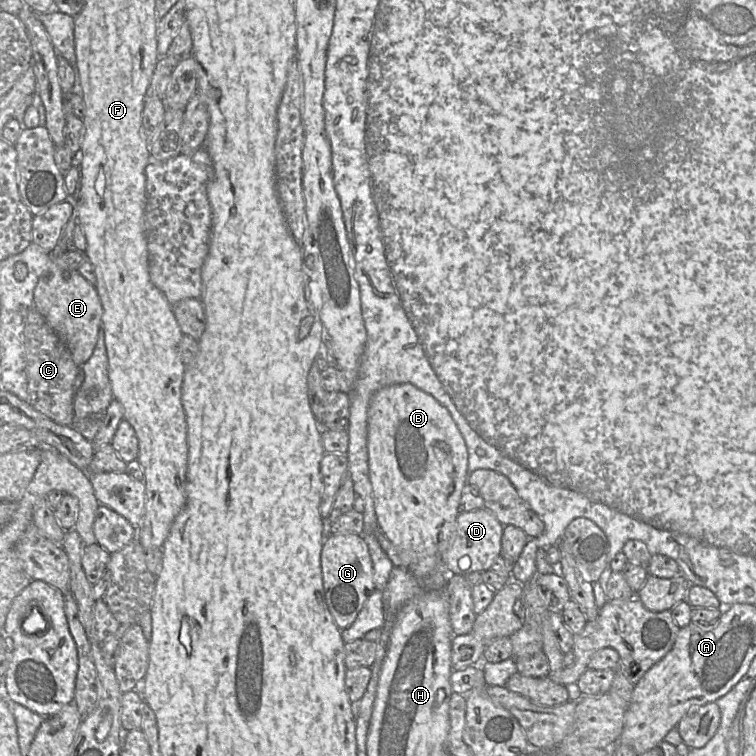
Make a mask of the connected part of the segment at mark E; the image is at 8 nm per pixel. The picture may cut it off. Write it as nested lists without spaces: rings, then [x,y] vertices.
[[[74,208],[74,215],[64,226],[56,251],[52,254],[51,264],[39,278],[34,289],[34,307],[63,340],[71,352],[75,364],[81,367],[92,356],[97,344],[103,310],[95,286],[89,283],[77,270],[56,261],[59,254],[76,250],[73,242],[73,231],[76,224]]]

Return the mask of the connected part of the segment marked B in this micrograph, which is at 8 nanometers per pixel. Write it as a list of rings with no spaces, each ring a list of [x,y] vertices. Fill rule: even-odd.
[[[396,384],[379,389],[372,397],[368,454],[377,525],[397,550],[417,555],[407,569],[422,580],[442,564],[442,553],[455,535],[459,502],[468,476],[465,441],[449,411],[436,399],[412,384]]]

